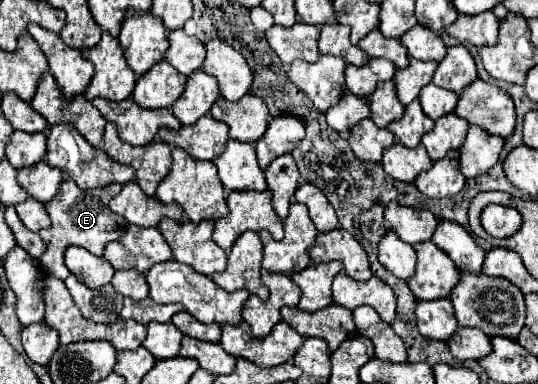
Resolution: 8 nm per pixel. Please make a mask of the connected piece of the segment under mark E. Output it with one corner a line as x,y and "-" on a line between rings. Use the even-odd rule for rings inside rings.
63,181
61,185
61,191
53,197
51,203
45,203
45,209
51,217
51,225
47,229
41,229
39,235
41,239
45,241
47,249
45,253
39,257
39,267
43,273
47,275
53,275
53,277
59,277
61,281
67,279
69,275
69,269
65,267
65,261
63,261
63,255
67,251
67,247
71,245
77,245
77,247
83,247
87,251
91,251
93,255
101,257
103,255
103,249
107,243
119,239
125,229
127,229
127,223
109,211
107,203
121,191
121,185
109,185
107,189
91,189
91,191
81,191
75,181

